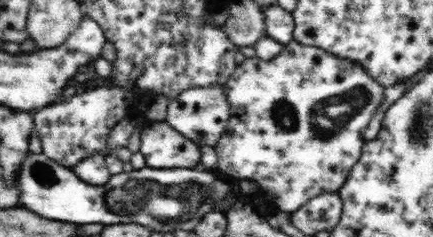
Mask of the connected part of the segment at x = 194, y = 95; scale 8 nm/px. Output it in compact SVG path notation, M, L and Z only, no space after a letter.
M223 86L188 89L169 102L165 120L186 138L200 145L215 145L229 121L229 104Z

